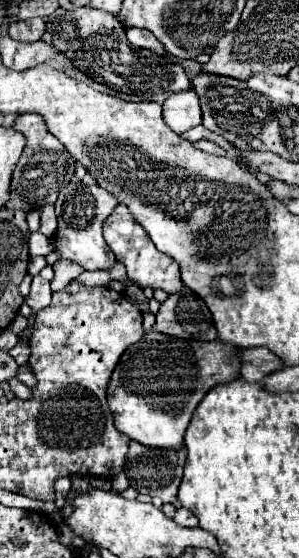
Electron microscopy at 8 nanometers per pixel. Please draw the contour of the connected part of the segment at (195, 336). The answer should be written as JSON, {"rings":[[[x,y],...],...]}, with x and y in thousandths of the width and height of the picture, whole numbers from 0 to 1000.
{"rings":[[[612,516],[559,530],[525,563],[512,591],[625,609],[719,609],[726,591],[686,541],[639,520]]]}

